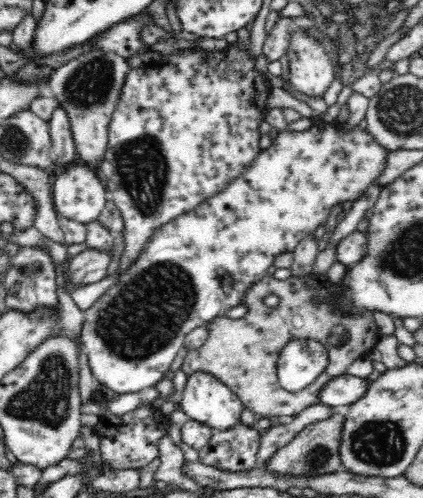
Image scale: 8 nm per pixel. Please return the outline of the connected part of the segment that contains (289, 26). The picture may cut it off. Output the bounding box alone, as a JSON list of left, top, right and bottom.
[263,17,314,63]

